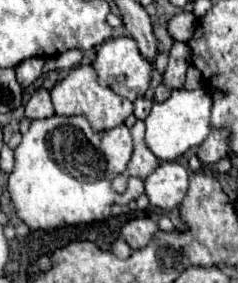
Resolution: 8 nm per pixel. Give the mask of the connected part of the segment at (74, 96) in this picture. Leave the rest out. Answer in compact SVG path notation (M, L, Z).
M78 66L74 68L62 82L58 82L52 90L52 104L58 116L84 116L88 118L90 126L94 132L102 132L102 130L110 130L116 128L120 124L126 122L128 116L132 116L134 106L130 100L114 94L110 88L102 88L96 82L96 72L92 66Z

